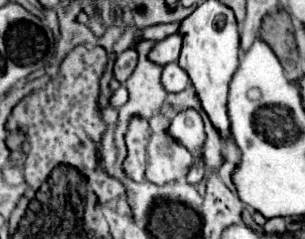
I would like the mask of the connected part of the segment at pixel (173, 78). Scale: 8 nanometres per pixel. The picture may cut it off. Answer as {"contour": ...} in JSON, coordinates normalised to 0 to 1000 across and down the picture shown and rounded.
{"contour":[[[577,259],[538,276],[538,301],[531,301],[531,351],[538,351],[538,368],[544,368],[551,385],[590,385],[590,377],[610,368],[616,343],[623,343],[616,310],[610,310]]]}

